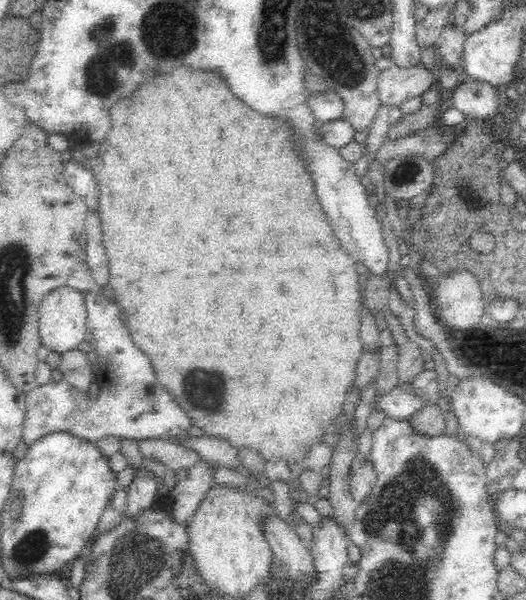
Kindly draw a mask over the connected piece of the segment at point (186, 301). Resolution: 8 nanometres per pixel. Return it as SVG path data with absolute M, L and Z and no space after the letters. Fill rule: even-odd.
M181 64L171 72L155 70L151 78L137 84L129 96L119 98L113 108L109 108L109 130L96 146L96 156L90 169L100 188L100 203L95 213L101 220L111 288L117 297L117 303L116 299L114 302L121 309L136 347L153 362L159 381L176 396L194 424L204 429L205 436L223 436L236 447L246 444L257 448L266 460L277 457L293 466L313 442L321 442L322 434L328 432L331 424L339 418L347 386L354 382L355 364L362 348L360 314L363 305L359 295L361 269L339 245L333 226L327 221L327 215L316 195L317 187L310 169L304 134L296 132L288 116L277 112L261 114L239 100L231 92L227 80L219 76L219 72L197 70Z

